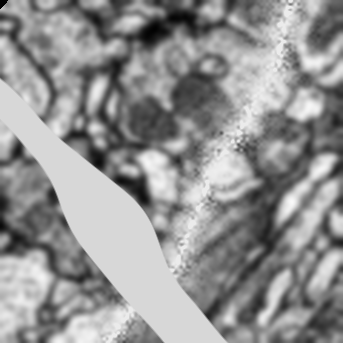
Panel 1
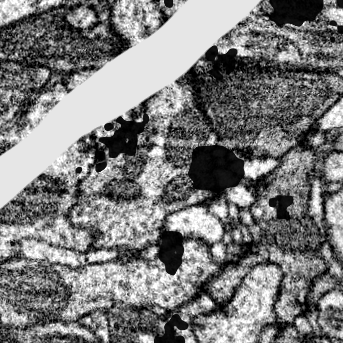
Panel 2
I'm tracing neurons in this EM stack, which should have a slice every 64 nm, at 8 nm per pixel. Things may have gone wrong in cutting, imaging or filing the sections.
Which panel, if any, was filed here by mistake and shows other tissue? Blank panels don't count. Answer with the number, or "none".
none

